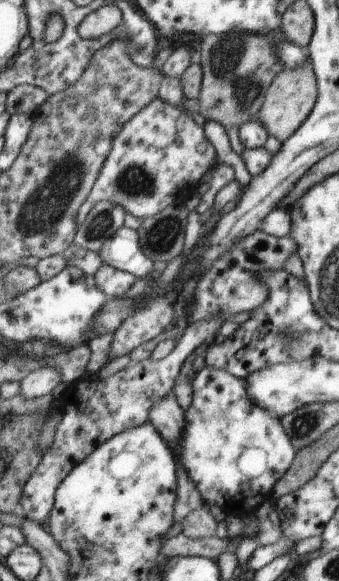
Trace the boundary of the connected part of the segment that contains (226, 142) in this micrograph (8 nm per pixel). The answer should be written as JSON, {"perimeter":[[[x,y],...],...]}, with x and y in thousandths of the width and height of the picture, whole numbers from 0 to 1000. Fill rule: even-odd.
{"perimeter":[[[614,208],[599,220],[608,238],[619,241],[619,248],[625,248],[637,258],[640,277],[681,286],[693,296],[693,310],[708,325],[702,337],[673,348],[667,355],[643,365],[643,373],[652,373],[661,368],[673,368],[673,365],[684,365],[684,361],[696,358],[743,310],[743,301],[735,299],[726,282],[714,274],[723,253],[714,243],[708,243],[705,219],[664,222],[643,212]]]}

